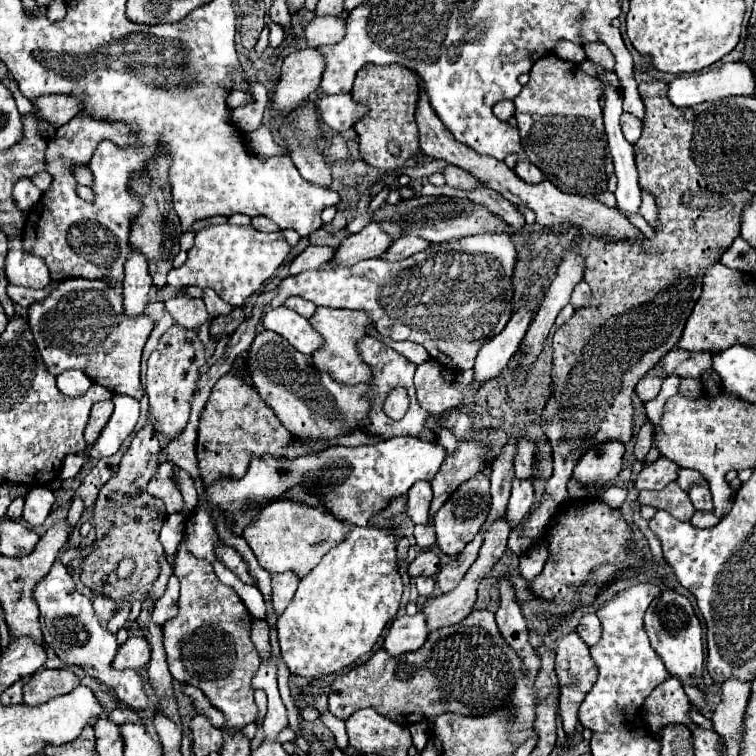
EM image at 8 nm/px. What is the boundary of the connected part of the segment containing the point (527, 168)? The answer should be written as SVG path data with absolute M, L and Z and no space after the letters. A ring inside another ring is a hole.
M521 160L521 162L517 162L517 166L515 166L515 172L517 172L517 176L521 178L521 180L525 180L525 182L531 182L531 184L535 184L537 180L543 180L545 176L541 174L541 170L537 168L537 166L533 166L531 162L527 162L527 160Z

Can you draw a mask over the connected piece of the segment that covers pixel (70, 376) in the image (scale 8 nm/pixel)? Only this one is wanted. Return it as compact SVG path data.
M65 370L57 376L57 388L67 396L81 396L91 386L89 376L85 376L81 370Z

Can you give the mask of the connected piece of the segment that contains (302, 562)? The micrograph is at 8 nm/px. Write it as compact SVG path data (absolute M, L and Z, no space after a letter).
M273 502L265 506L259 516L247 524L247 528L243 528L243 538L251 546L259 564L271 574L293 570L297 576L305 576L321 562L321 556L325 556L329 548L345 540L349 530L349 524L337 520L335 516L325 516L321 510L303 504Z

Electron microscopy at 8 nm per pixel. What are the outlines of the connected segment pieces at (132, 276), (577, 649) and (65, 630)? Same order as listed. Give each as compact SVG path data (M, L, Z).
M129 248L129 258L125 262L125 278L123 278L123 298L125 298L125 312L129 314L141 314L145 310L145 304L149 300L151 292L151 276L147 270L145 256Z
M577 632L565 634L557 638L557 676L561 680L561 698L559 698L559 714L563 720L563 728L567 734L575 732L577 728L577 710L581 706L581 700L587 696L589 688L593 688L597 680L597 668L589 656L589 646L579 638Z
M69 539L57 555L49 574L33 590L33 598L41 612L39 624L41 624L43 640L49 648L55 650L55 654L65 664L77 664L77 666L85 668L89 676L93 676L99 682L103 682L105 686L109 686L115 692L119 702L123 702L125 706L129 706L135 712L143 712L149 706L153 706L145 692L143 676L133 668L125 668L125 670L113 668L113 658L119 650L119 642L117 642L115 634L111 634L107 628L103 628L99 624L99 620L93 614L91 600L77 592L71 574L67 572L65 566L61 566L61 557L68 548L68 543Z

